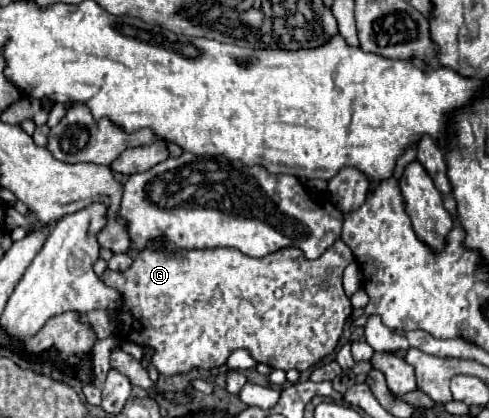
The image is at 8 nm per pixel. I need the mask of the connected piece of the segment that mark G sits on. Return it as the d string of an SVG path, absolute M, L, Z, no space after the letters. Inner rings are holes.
M337 239L321 257L317 259L305 259L303 257L303 251L297 249L297 247L283 247L281 251L275 251L273 255L267 255L267 257L261 257L261 259L253 259L253 257L247 257L243 255L241 251L237 249L227 249L227 247L219 247L219 249L201 249L201 251L175 251L175 253L169 253L169 251L151 251L151 249L145 249L137 255L137 259L133 261L131 269L127 269L125 273L115 273L111 269L107 269L101 279L115 287L121 295L123 295L123 307L119 311L119 329L121 329L121 335L133 343L139 343L139 345L147 345L147 347L153 347L155 349L155 355L153 355L153 365L157 367L159 373L163 375L175 375L175 373L187 373L191 371L193 367L197 369L211 369L215 365L223 365L229 357L231 351L235 349L245 349L249 351L249 355L257 361L257 363L265 363L273 369L283 369L283 371L289 371L289 369L297 369L297 371L309 371L315 363L319 363L325 355L333 353L337 343L339 343L339 337L343 333L343 325L347 321L347 317L351 315L353 307L351 307L351 301L349 297L345 295L343 291L343 271L349 263L353 263L355 257L351 253L351 249L341 241Z

